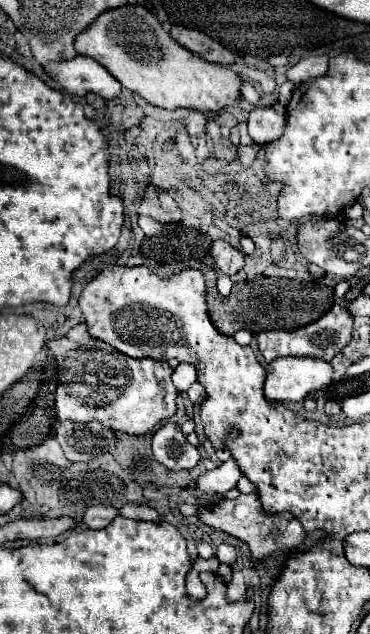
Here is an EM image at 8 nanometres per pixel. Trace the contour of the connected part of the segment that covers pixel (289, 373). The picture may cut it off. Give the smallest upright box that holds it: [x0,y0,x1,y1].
[264,357,332,403]

